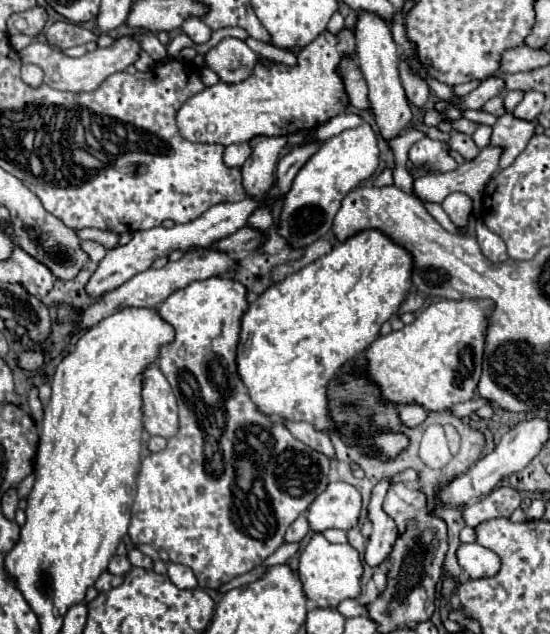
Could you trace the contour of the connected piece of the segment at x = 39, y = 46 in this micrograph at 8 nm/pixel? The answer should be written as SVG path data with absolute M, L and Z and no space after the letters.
M122 36L114 42L114 46L110 48L98 48L94 52L86 52L80 58L70 58L66 56L60 48L50 48L50 44L46 42L32 42L30 46L26 46L20 52L20 60L26 62L34 62L36 66L40 66L44 70L44 82L54 88L54 90L68 90L68 92L90 92L96 90L110 74L122 72L126 70L130 64L136 62L140 52L140 44L134 42L130 36Z

